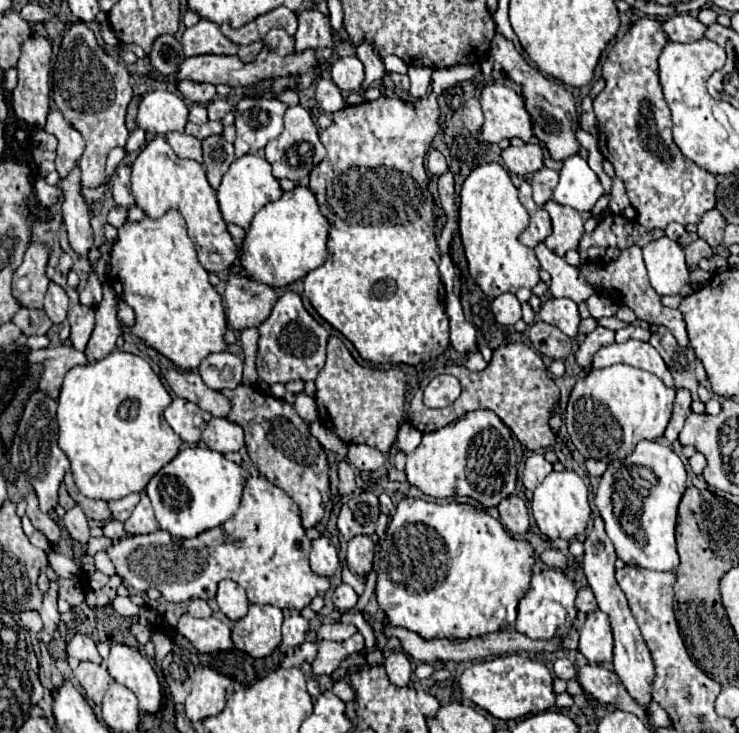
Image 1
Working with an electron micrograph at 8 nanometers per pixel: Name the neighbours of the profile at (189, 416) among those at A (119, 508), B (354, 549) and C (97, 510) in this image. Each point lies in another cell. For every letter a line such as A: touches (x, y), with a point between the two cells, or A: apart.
A: apart
B: apart
C: apart

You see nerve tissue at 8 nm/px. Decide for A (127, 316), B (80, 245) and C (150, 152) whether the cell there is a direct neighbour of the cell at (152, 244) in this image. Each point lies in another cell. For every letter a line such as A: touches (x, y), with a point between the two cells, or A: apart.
A: touches (131, 309)
B: apart
C: touches (186, 232)

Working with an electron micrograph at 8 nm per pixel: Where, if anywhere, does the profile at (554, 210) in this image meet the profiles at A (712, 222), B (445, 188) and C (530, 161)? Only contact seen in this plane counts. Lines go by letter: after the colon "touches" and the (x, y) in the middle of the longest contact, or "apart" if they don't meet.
A: apart
B: apart
C: apart

